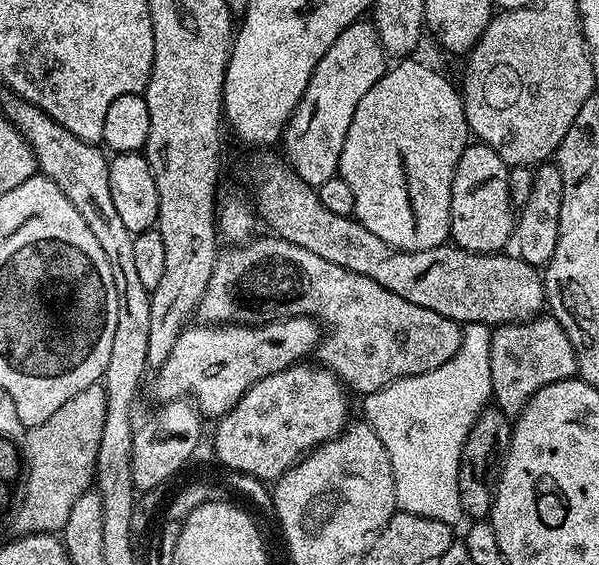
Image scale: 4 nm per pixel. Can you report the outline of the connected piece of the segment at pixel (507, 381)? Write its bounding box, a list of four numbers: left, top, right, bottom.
[490,313,577,417]

